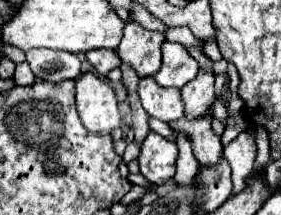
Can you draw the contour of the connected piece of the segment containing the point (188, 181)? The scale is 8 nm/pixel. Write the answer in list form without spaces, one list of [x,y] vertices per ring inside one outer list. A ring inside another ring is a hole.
[[[176,133],[176,137],[178,137],[176,145],[180,149],[180,155],[178,155],[178,163],[176,163],[174,181],[180,183],[180,185],[194,185],[198,169],[200,169],[200,163],[196,161],[196,157],[192,153],[190,139],[186,135],[180,135],[180,133]]]

